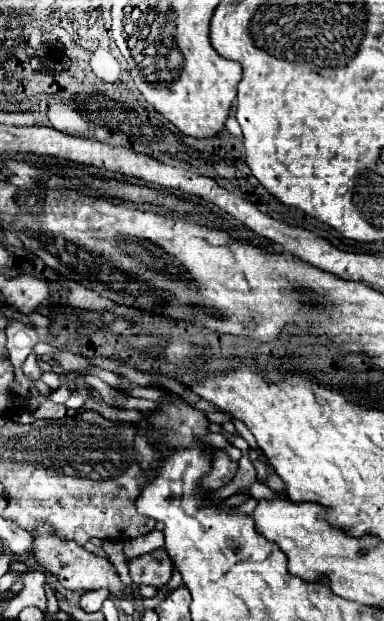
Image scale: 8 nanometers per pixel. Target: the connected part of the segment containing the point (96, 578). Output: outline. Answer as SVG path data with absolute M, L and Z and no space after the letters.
M38 521L38 525L34 527L34 535L32 535L32 555L34 561L48 573L56 575L58 581L72 591L92 591L92 589L100 589L106 587L110 589L110 593L114 597L118 597L122 593L122 583L120 577L116 573L116 569L110 565L110 561L106 557L94 555L88 549L84 549L82 545L74 543L74 541L64 541L56 535L54 525L46 523L46 521Z

